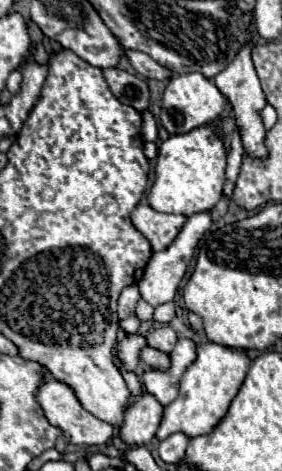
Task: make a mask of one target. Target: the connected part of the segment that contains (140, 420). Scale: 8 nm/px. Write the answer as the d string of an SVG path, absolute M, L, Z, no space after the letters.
M143 394L141 398L129 402L117 436L125 446L145 446L155 436L161 418L163 406L155 400L155 396Z

